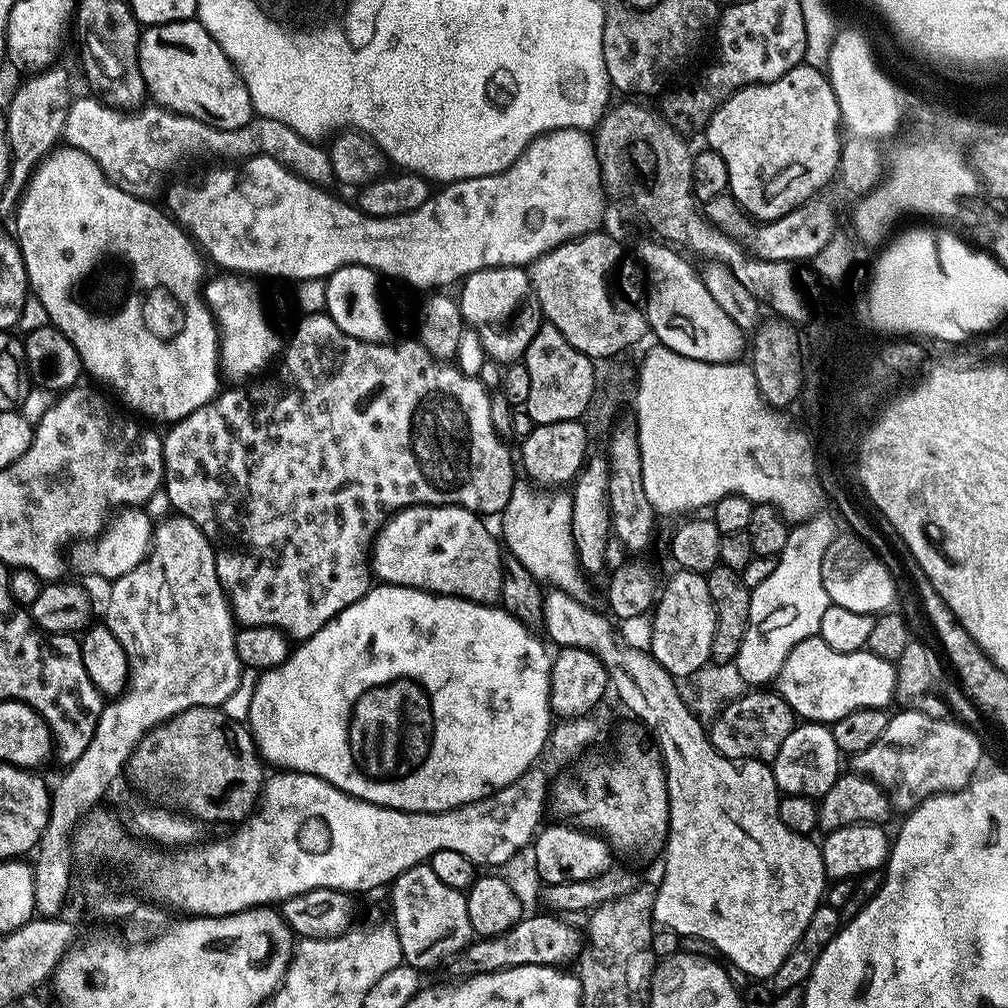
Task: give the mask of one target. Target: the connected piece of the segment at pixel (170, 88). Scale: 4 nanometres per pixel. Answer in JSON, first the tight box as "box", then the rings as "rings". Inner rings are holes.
{"box":[136,19,254,131],"rings":[[[199,19],[175,20],[169,24],[154,24],[140,33],[140,48],[136,52],[142,70],[147,95],[157,105],[211,124],[222,131],[238,130],[254,118],[250,94],[232,65],[232,59],[212,35],[200,25]]]}

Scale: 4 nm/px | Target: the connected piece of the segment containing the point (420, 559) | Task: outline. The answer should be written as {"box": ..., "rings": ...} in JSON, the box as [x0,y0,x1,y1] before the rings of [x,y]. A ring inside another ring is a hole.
{"box":[372,504,504,605],"rings":[[[418,504],[411,508],[404,508],[395,513],[396,516],[387,521],[381,527],[375,541],[372,552],[372,565],[374,576],[377,581],[386,584],[401,584],[407,588],[423,588],[426,592],[434,592],[437,596],[460,596],[463,600],[473,600],[475,604],[495,605],[503,594],[504,557],[502,555],[502,544],[499,539],[492,537],[492,532],[483,524],[481,517],[468,508],[455,506],[433,506],[431,504]]]}

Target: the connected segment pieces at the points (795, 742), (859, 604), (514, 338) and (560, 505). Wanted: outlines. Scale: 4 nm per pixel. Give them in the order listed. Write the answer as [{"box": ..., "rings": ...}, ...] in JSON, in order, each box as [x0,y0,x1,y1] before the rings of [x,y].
[{"box":[770,722,842,798],"rings":[[[800,722],[786,736],[786,742],[778,750],[778,754],[770,761],[772,777],[777,789],[786,796],[811,796],[819,798],[834,786],[834,782],[842,775],[840,768],[842,753],[838,742],[834,742],[831,727],[819,722]]]},{"box":[822,534,896,614],"rings":[[[836,534],[830,542],[822,558],[822,586],[826,586],[826,594],[831,603],[846,606],[846,610],[858,610],[869,614],[883,614],[893,607],[896,600],[896,584],[894,576],[888,571],[876,552],[868,546],[860,536],[855,534]]]},{"box":[459,266,542,366],"rings":[[[520,266],[483,268],[463,277],[459,288],[460,313],[465,325],[476,331],[485,354],[492,360],[501,360],[504,366],[519,361],[542,323],[531,275]]]},{"box":[502,483,584,597],"rings":[[[517,483],[513,487],[510,502],[504,507],[502,513],[502,519],[504,519],[502,540],[507,551],[512,553],[535,580],[545,585],[552,584],[548,586],[571,596],[583,597],[584,580],[580,577],[579,566],[576,565],[578,551],[576,538],[572,534],[571,495],[567,491],[564,493],[558,492],[562,490],[556,490],[553,491],[556,493],[551,496],[548,493],[551,491],[537,490],[527,483],[524,484]]]}]

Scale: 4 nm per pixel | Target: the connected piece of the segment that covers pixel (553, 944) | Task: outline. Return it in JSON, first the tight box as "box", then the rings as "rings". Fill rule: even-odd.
{"box":[466,914,586,972],"rings":[[[528,914],[524,919],[511,928],[509,932],[504,932],[501,936],[493,938],[480,938],[470,944],[466,950],[466,957],[473,964],[473,969],[481,972],[496,972],[499,968],[510,968],[517,964],[546,964],[549,966],[568,966],[564,964],[575,965],[581,959],[582,953],[586,948],[586,940],[572,924],[567,924],[567,919],[559,918],[554,914]]]}

